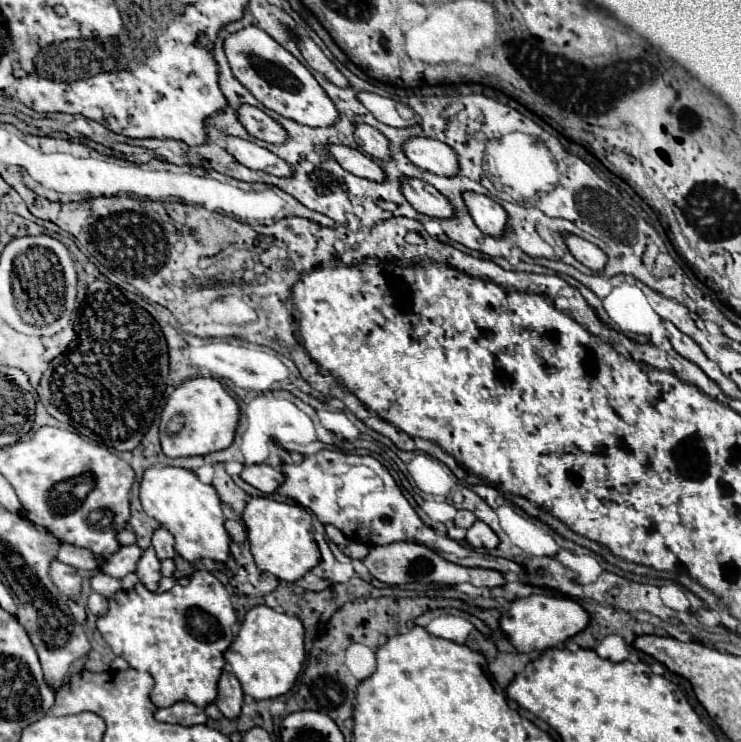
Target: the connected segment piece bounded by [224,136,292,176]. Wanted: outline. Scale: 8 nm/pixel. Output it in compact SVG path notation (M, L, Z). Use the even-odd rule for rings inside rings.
M226 136L224 138L224 148L230 156L234 156L242 166L250 168L250 170L262 170L274 176L290 176L292 174L292 166L288 166L284 160L276 158L276 154L272 154L270 150L236 138L236 136Z

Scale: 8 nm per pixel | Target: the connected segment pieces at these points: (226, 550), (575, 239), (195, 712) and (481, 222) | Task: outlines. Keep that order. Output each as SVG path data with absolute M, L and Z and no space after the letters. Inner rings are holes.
M148 468L140 482L140 502L148 516L166 526L174 536L174 550L188 562L210 558L226 562L230 556L230 536L224 530L222 502L212 486L202 484L194 472L184 468Z
M568 234L564 240L566 240L566 248L570 250L570 254L572 254L578 262L582 262L584 266L588 266L588 268L594 270L594 272L598 272L598 270L604 268L604 264L606 264L606 254L604 254L598 246L590 244L590 242L582 240L580 236L574 236L574 234Z
M176 702L174 706L156 710L156 720L158 722L168 722L168 724L194 726L194 724L204 724L206 714L204 714L202 708L198 708L198 706L190 704L190 702Z
M464 192L462 200L474 220L474 224L488 236L496 236L504 232L504 222L508 220L508 214L504 214L504 208L482 194L476 192Z

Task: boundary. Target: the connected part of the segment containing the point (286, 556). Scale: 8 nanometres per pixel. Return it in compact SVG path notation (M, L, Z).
M252 498L244 508L242 520L246 524L250 552L262 572L274 574L284 582L296 582L320 562L312 520L306 508L298 504L276 502L272 498Z

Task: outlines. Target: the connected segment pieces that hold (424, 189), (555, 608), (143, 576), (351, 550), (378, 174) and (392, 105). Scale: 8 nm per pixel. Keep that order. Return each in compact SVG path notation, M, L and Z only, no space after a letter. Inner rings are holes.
M402 178L400 192L410 202L410 206L420 214L426 214L432 218L452 216L452 204L434 186L428 186L424 180Z
M532 594L526 598L516 598L510 602L508 610L500 618L500 628L504 636L510 640L510 644L522 652L544 652L548 648L556 648L574 634L582 632L586 624L590 622L588 612L570 598L558 598L558 596L544 596L544 594Z
M146 548L138 560L138 566L136 566L136 576L140 578L140 582L150 590L154 592L158 588L158 582L160 582L160 560L156 558L156 552L152 548Z
M350 542L350 544L344 548L344 554L350 556L352 560L364 560L366 554L368 554L368 546L366 546L366 544L360 544L360 542Z
M328 144L326 146L326 152L348 172L352 172L354 176L360 176L360 178L372 178L372 180L380 180L384 178L384 172L382 168L370 160L366 154L362 154L360 150L354 150L354 148L348 148L348 146L342 146L342 144Z
M358 92L356 98L358 98L360 104L366 106L366 110L376 120L380 120L388 126L404 128L404 126L414 126L416 122L420 122L420 118L416 118L414 110L410 110L402 102L394 102L392 98L378 96L378 94L372 94L372 92Z

